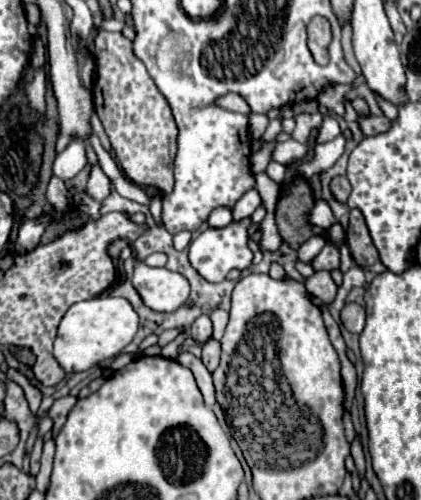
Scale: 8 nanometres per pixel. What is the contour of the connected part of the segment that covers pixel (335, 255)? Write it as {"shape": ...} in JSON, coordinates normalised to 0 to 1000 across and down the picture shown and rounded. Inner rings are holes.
{"shape":[[[772,488],[767,500],[739,520],[739,532],[748,540],[796,540],[805,536],[805,496],[791,488]]]}

